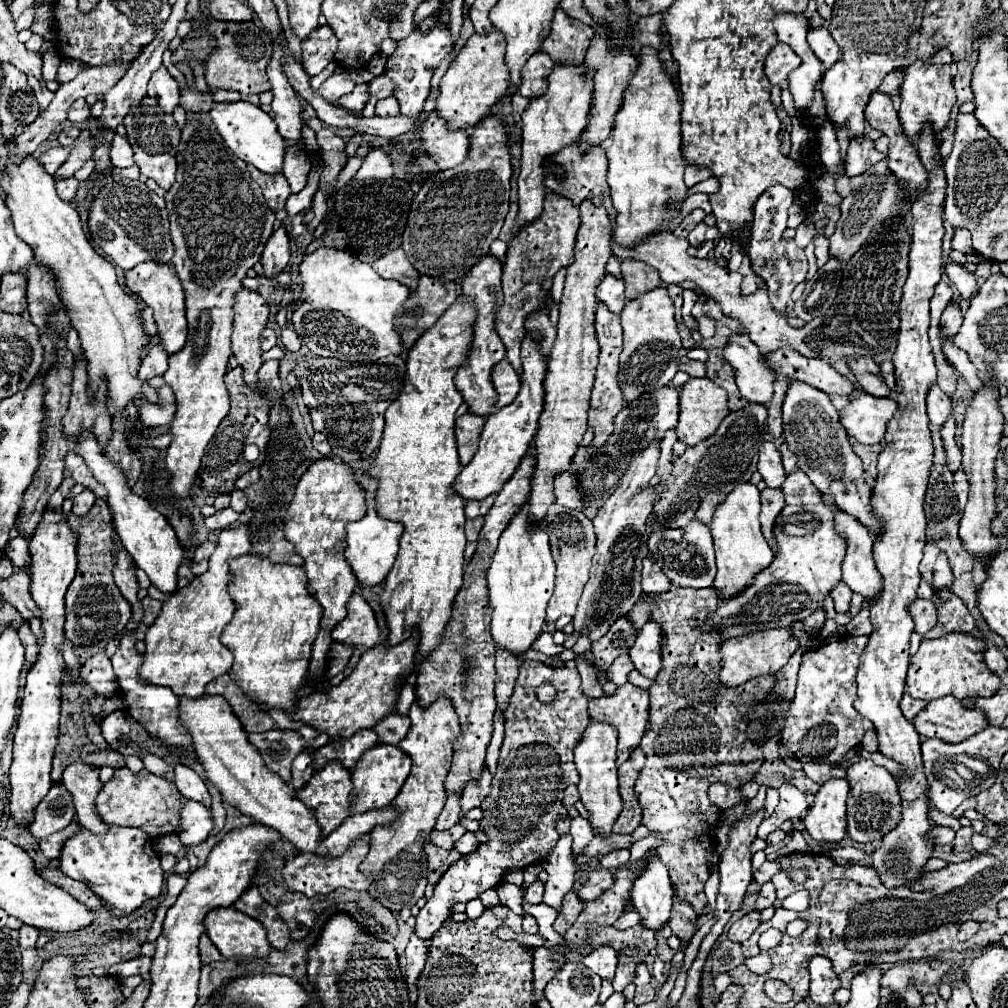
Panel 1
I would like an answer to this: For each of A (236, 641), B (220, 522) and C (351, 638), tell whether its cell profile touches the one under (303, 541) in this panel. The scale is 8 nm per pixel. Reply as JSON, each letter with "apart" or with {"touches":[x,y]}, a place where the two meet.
{"A":{"touches":[310,591]},"B":"apart","C":{"touches":[347,602]}}

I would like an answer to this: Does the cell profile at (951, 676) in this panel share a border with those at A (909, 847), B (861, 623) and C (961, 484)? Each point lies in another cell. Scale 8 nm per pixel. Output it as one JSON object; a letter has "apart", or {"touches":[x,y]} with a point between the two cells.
{"A":{"touches":[906,674]},"B":"apart","C":"apart"}

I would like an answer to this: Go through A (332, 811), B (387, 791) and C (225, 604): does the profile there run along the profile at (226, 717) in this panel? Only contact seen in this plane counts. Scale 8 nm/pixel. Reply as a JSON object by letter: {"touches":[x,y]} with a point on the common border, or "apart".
{"A":{"touches":[316,817]},"B":{"touches":[370,810]},"C":{"touches":[192,698]}}

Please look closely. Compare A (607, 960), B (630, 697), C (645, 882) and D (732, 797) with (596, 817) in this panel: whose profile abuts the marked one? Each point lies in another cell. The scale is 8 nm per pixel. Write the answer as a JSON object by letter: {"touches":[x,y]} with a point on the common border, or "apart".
{"A":"apart","B":{"touches":[617,736]},"C":"apart","D":"apart"}

